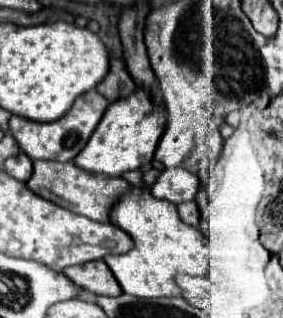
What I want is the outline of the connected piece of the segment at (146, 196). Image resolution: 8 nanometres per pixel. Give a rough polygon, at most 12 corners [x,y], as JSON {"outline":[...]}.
{"outline":[[142,194],[110,222],[134,248],[104,262],[126,294],[182,296],[208,274],[206,236],[172,202]]}

